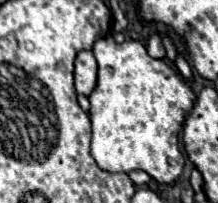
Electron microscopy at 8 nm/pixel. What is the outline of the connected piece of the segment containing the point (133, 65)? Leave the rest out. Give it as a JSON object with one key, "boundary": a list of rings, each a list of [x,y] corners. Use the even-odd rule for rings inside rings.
{"boundary":[[[104,37],[92,51],[98,61],[98,83],[88,97],[94,161],[104,171],[140,169],[158,183],[174,183],[184,169],[178,133],[196,99],[192,87],[166,59],[150,57],[140,41],[114,43]]]}

